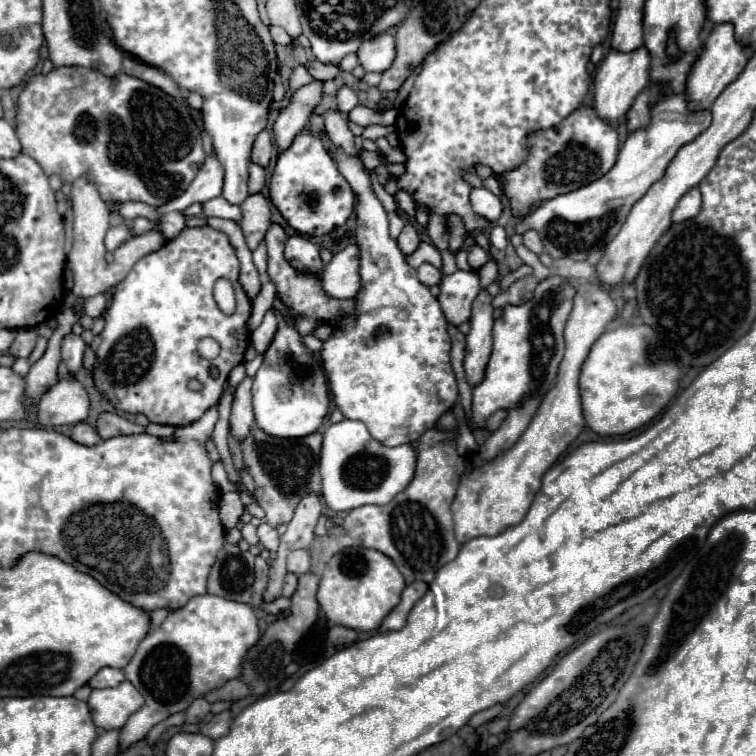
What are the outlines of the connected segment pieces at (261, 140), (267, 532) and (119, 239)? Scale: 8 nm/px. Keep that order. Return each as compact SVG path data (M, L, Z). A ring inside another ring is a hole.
M261 131L253 143L251 161L261 165L261 167L267 167L271 161L271 151L273 151L273 141L271 141L269 131Z
M261 523L259 529L257 529L257 535L261 539L261 545L267 549L267 551L277 551L277 545L279 545L279 533L275 527L267 525L267 523Z
M119 225L119 227L111 227L107 231L107 237L105 237L105 247L109 251L115 251L121 243L125 243L127 239L131 237L131 231L125 227L125 225Z

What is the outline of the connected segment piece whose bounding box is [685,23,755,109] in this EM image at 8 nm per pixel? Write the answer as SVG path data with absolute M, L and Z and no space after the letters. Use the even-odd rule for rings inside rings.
M733 23L715 25L711 29L711 33L707 35L707 39L703 43L703 53L699 55L699 59L693 65L693 71L687 79L685 95L689 97L689 107L691 109L709 109L713 105L713 101L727 89L727 85L731 85L743 73L743 67L753 57L753 53L755 53L755 49L741 45L735 39Z

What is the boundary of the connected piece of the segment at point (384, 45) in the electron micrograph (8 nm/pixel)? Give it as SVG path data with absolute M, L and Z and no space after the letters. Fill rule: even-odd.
M381 33L375 39L363 41L357 57L365 71L385 71L395 59L395 37L391 33Z

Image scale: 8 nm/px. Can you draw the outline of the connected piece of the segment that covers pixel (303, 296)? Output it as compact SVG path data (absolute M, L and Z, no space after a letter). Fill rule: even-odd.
M271 223L267 235L265 235L265 243L267 243L267 251L269 251L269 277L271 281L277 285L277 293L281 295L283 303L293 309L297 315L311 315L317 321L331 321L335 315L349 315L353 313L355 307L355 299L349 301L337 301L327 297L321 291L321 279L315 275L305 275L295 271L283 257L283 247L285 247L285 231L279 223Z

